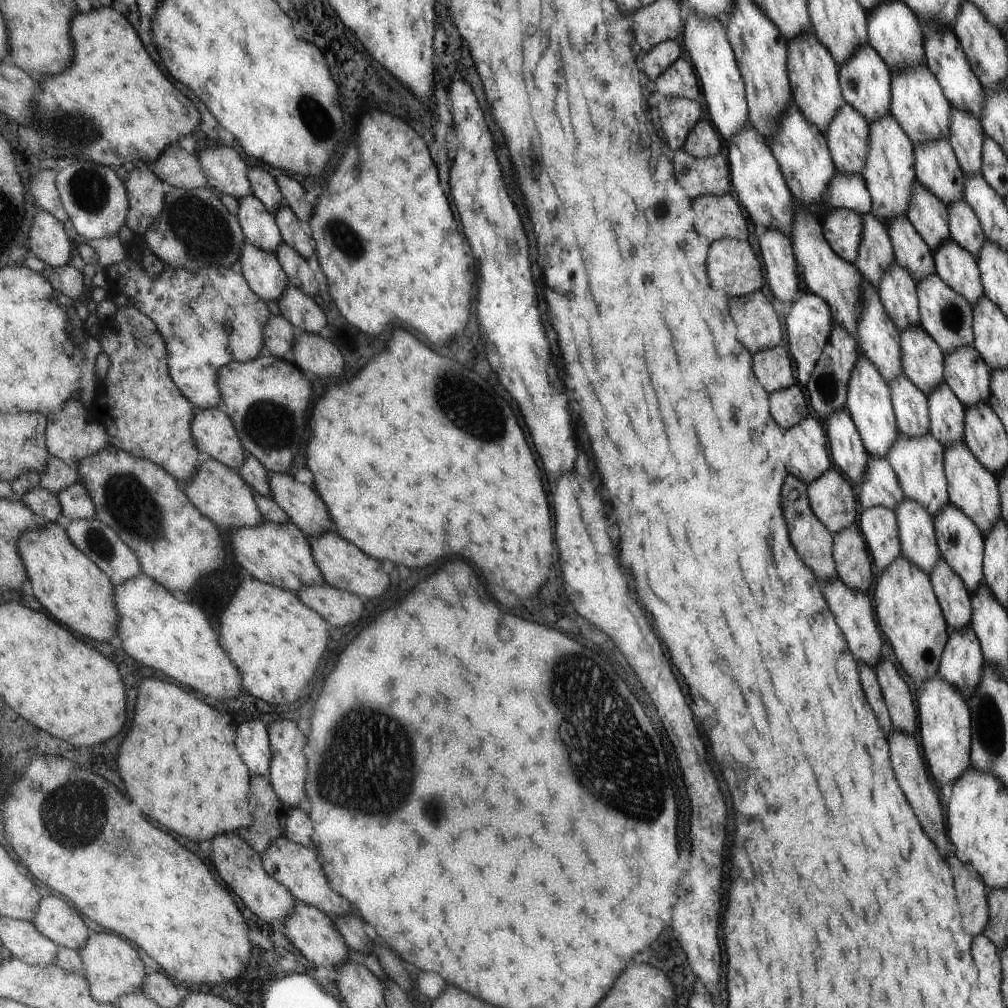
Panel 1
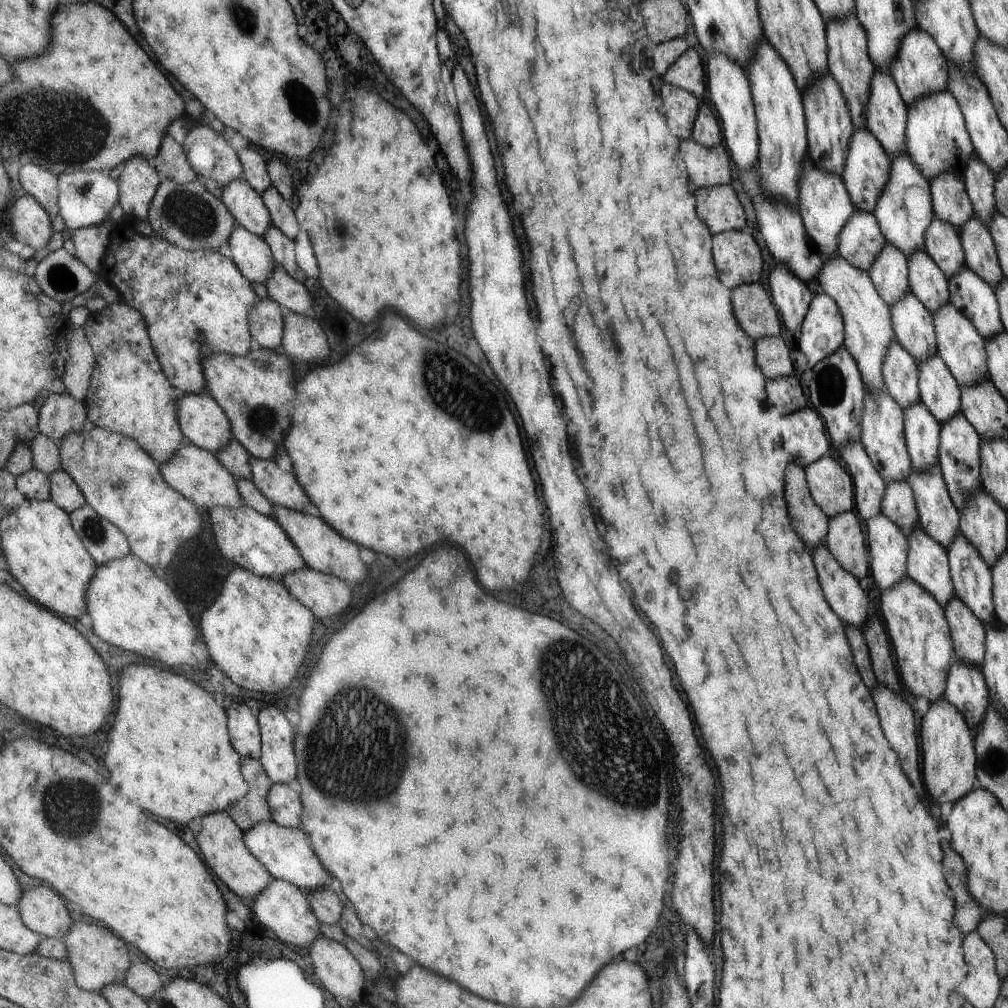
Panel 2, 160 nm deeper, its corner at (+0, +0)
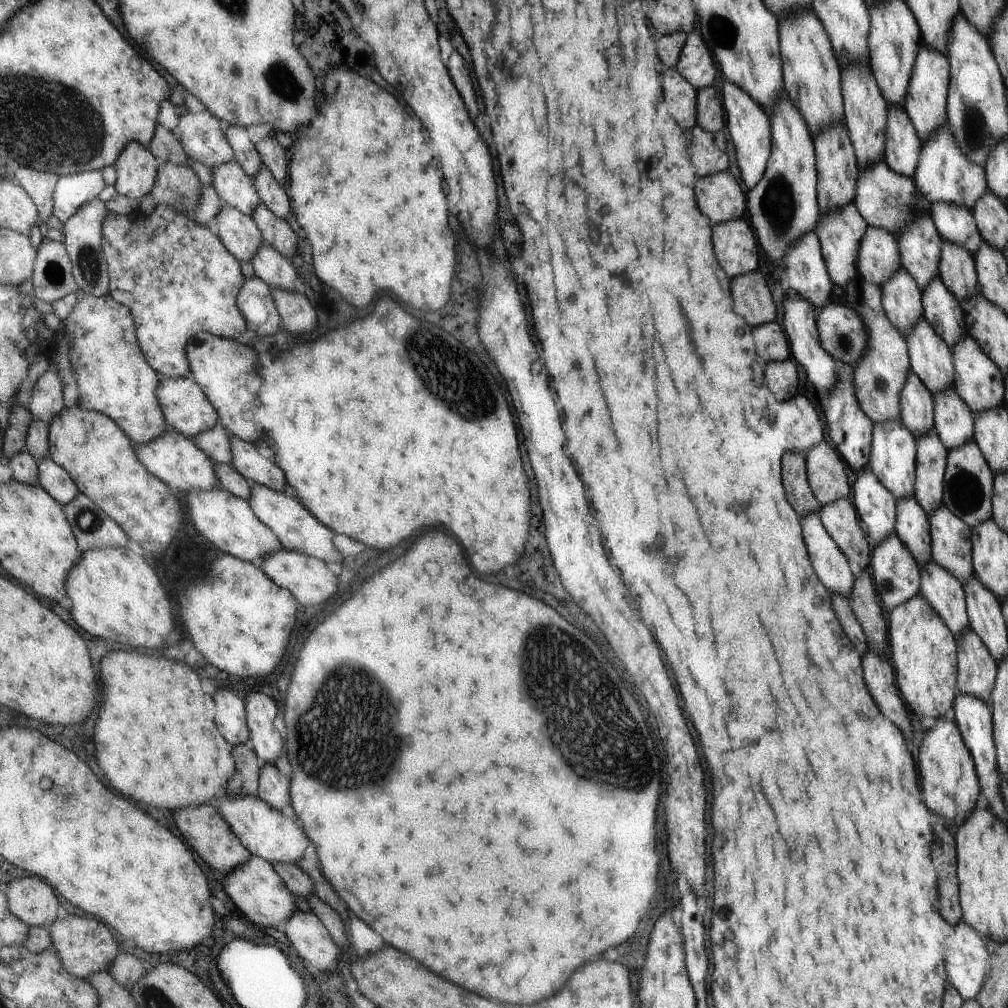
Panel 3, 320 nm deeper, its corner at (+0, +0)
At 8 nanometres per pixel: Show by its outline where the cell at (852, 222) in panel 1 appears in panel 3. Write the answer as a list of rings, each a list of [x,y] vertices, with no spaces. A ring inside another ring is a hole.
[[[867,226],[858,249],[858,276],[882,286],[901,265],[897,240],[889,231]]]

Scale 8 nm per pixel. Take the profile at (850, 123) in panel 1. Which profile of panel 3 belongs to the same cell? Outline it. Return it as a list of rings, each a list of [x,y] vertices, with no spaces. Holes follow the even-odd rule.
[[[883,158],[858,170],[854,206],[858,208],[859,215],[868,226],[883,228],[891,235],[897,230],[902,230],[909,218],[915,218],[915,206],[918,206],[915,198],[918,198],[918,190],[914,186],[913,179],[896,174]]]

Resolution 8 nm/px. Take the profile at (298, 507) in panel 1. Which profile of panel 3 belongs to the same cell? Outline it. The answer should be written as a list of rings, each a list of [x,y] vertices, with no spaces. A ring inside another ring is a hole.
[[[231,435],[231,466],[248,482],[258,483],[273,490],[287,486],[283,471],[268,459],[263,458],[251,443],[243,442]]]

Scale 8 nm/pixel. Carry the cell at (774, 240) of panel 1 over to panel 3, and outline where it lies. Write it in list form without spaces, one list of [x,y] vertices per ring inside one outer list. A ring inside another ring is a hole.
[[[799,294],[788,296],[783,299],[783,330],[790,339],[791,357],[794,362],[805,368],[807,381],[818,391],[827,392],[829,388],[837,385],[837,363],[822,348],[818,336],[817,309],[807,298],[801,298]]]

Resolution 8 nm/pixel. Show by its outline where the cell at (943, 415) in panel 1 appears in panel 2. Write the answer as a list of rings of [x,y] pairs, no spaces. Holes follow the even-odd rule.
[[[959,412],[941,424],[939,434],[938,462],[941,464],[942,476],[946,480],[950,498],[954,506],[963,508],[967,498],[975,494],[975,490],[982,488],[981,480],[981,436],[974,427],[967,422],[965,416]]]

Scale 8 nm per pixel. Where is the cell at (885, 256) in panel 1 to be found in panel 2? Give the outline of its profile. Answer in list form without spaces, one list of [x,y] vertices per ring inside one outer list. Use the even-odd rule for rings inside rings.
[[[892,243],[883,246],[882,253],[875,258],[867,274],[888,308],[894,306],[910,290],[908,260]]]

